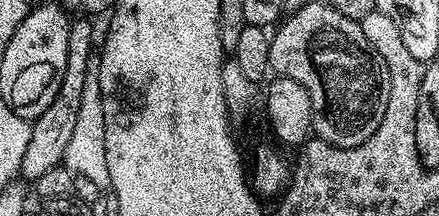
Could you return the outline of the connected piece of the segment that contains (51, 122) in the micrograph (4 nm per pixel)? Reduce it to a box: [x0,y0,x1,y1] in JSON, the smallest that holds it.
[20,18,94,182]

